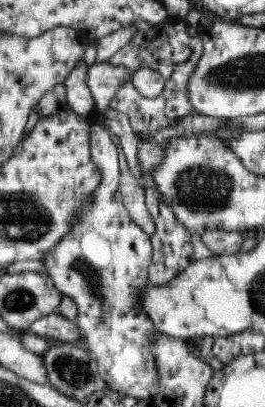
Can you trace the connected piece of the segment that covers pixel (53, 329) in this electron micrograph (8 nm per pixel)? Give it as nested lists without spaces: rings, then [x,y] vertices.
[[[57,313],[37,319],[27,332],[43,338],[53,338],[61,343],[74,342],[82,338],[82,331],[78,326]]]

